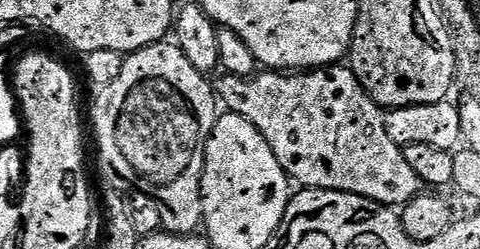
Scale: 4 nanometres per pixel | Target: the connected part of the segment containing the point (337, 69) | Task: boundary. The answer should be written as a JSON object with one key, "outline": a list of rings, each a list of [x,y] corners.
{"outline":[[[338,63],[308,71],[261,71],[252,77],[222,76],[215,92],[228,112],[247,119],[267,139],[275,159],[283,167],[290,182],[307,189],[334,189],[354,193],[381,205],[404,207],[418,196],[419,182],[411,163],[407,163],[402,146],[387,135],[382,106],[370,97],[352,68]]]}

